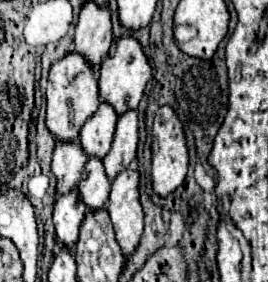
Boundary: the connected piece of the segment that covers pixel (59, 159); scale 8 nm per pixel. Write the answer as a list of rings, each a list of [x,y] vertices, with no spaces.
[[[58,141],[52,157],[52,173],[56,175],[56,195],[68,193],[82,175],[88,157],[78,149],[78,141]]]

